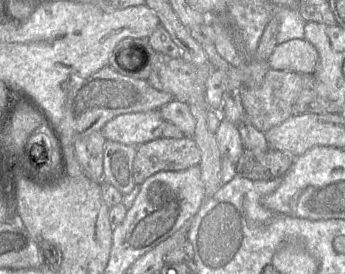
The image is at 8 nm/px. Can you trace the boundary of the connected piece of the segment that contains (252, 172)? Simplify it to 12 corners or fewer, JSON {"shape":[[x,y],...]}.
{"shape":[[269,148],[245,149],[237,174],[250,180],[281,178],[295,157]]}

